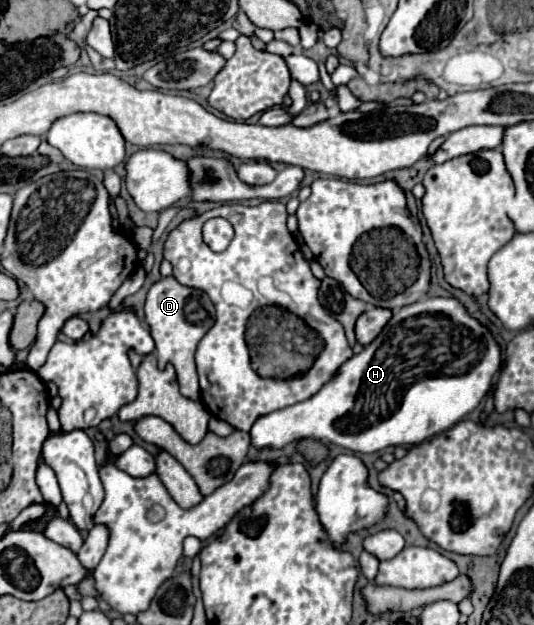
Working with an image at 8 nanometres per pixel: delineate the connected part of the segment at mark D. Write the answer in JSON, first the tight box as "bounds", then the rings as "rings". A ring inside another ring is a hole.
{"bounds":[145,277,215,399],"rings":[[[165,277],[157,281],[149,293],[145,303],[145,321],[151,327],[151,335],[157,341],[157,361],[163,369],[167,363],[175,365],[177,379],[181,385],[181,393],[189,399],[199,399],[199,381],[195,371],[195,349],[203,335],[215,323],[215,307],[211,299],[197,289],[181,285],[175,277]]]}

